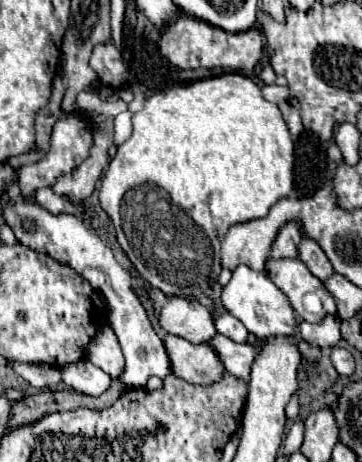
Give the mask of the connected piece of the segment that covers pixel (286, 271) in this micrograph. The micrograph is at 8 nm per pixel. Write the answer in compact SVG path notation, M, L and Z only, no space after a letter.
M269 258L265 272L287 294L299 318L319 324L327 314L337 314L337 304L325 284L311 274L299 258L273 260Z

